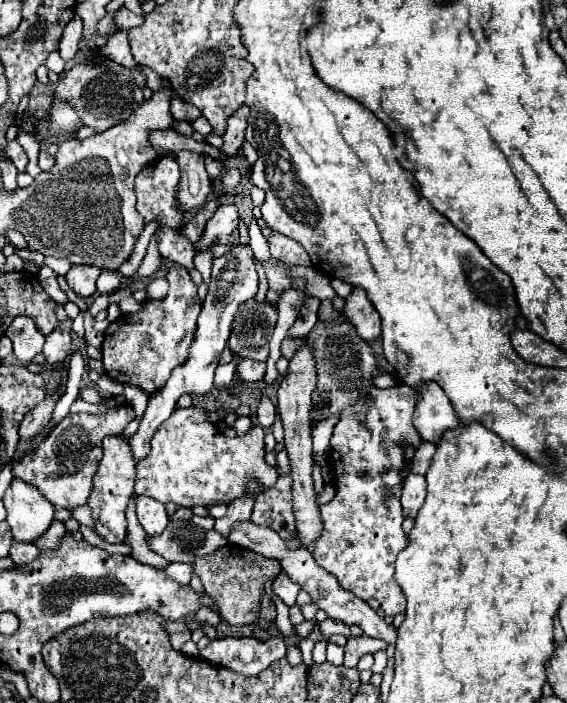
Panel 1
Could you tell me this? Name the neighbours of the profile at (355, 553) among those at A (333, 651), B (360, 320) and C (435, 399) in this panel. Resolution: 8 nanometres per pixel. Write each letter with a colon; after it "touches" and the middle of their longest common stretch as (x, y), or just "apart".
A: apart
B: touches (354, 324)
C: touches (412, 417)

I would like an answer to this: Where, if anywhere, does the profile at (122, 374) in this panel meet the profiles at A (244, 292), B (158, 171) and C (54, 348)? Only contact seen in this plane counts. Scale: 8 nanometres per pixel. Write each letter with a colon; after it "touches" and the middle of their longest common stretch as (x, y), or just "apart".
A: touches (185, 353)
B: touches (189, 273)
C: apart

